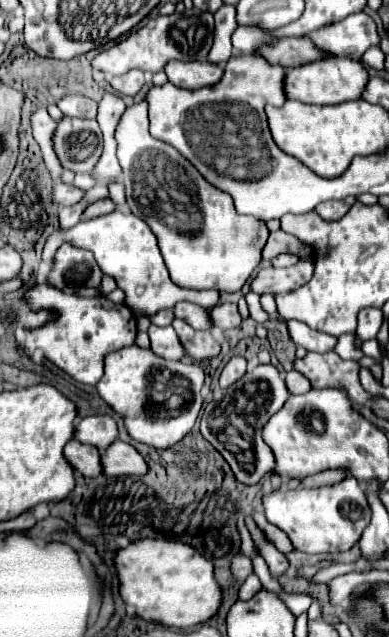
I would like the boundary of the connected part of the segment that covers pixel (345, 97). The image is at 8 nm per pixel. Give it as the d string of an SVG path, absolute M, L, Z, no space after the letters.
M327 57L315 63L307 63L303 67L287 69L285 93L287 93L287 99L295 99L301 103L337 105L337 103L359 99L363 93L363 87L367 85L367 79L369 79L369 73L359 61L349 57Z

